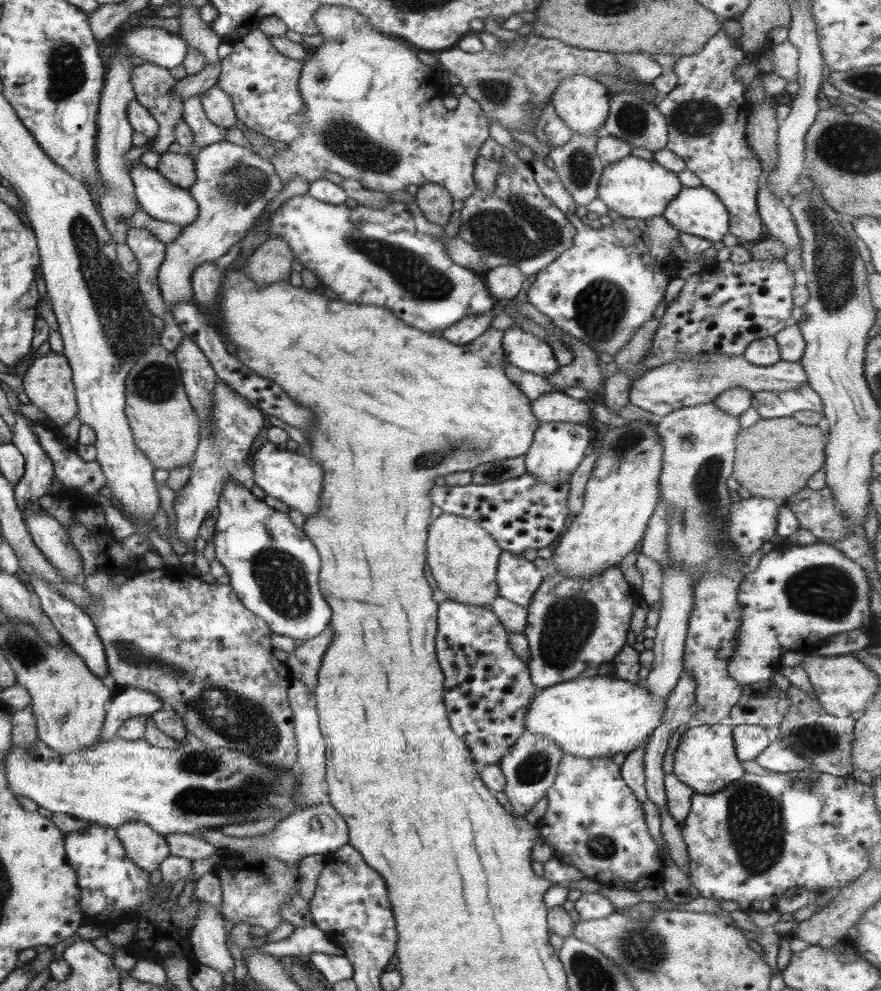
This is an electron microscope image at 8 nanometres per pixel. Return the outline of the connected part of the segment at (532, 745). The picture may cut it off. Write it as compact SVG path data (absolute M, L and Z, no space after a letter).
M524 731L510 749L500 756L499 770L505 779L502 792L507 796L515 816L525 815L538 800L541 800L545 789L555 778L557 763L562 756L562 752L542 734L529 734Z

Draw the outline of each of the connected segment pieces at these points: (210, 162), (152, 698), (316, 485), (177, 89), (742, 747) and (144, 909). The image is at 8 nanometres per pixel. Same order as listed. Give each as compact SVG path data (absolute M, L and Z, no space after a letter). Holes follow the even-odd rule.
M226 140L213 142L200 148L199 152L193 156L192 161L194 162L196 179L189 188L186 188L186 191L197 203L197 216L191 224L182 228L177 239L165 244L164 259L156 273L160 295L163 297L169 312L170 308L179 301L192 301L190 274L191 271L194 271L195 266L208 260L218 259L233 244L240 242L248 230L252 228L252 224L258 220L265 204L273 198L275 192L282 189L281 180L267 159L256 155L253 150L247 147L241 147Z
M126 687L120 693L114 693L106 705L105 718L100 730L100 740L107 741L116 734L116 729L121 726L123 721L137 716L153 715L164 707L165 706L163 706L162 702L155 695L149 694L139 688Z
M261 442L259 448L252 454L252 477L255 486L259 486L264 494L283 502L289 509L295 509L308 517L318 509L318 494L321 490L322 472L319 465L310 458L293 453L289 450L281 451L271 442Z
M221 61L212 65L205 65L198 73L185 75L181 80L176 81L172 93L183 102L187 97L203 94L208 88L215 85L219 76Z
M745 723L732 727L732 739L740 763L754 760L768 743L765 727Z
M88 825L83 830L66 833L64 836L65 858L75 872L83 919L105 933L123 920L133 920L137 929L127 947L137 959L156 959L162 966L166 956L182 956L190 966L193 966L195 960L189 953L188 932L193 926L196 908L201 904L201 900L193 898L189 907L181 909L174 905L168 911L163 911L162 903L171 888L161 882L155 887L150 886L149 875L125 856L125 851L113 829ZM99 912L107 912L109 917L101 918Z

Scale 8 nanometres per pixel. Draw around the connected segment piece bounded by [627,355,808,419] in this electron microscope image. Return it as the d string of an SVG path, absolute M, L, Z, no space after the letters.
M709 356L707 360L673 360L671 364L655 366L647 370L637 380L630 384L627 396L629 404L650 412L656 418L667 413L699 404L711 403L728 388L744 388L749 393L783 392L808 385L801 365L795 362L779 362L767 367L753 366L743 360L742 356Z

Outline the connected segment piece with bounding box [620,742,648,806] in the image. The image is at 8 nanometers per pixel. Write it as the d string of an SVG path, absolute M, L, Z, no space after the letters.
M646 742L626 754L624 762L620 765L620 775L623 782L630 788L635 798L642 804L648 799L644 789L644 754Z

